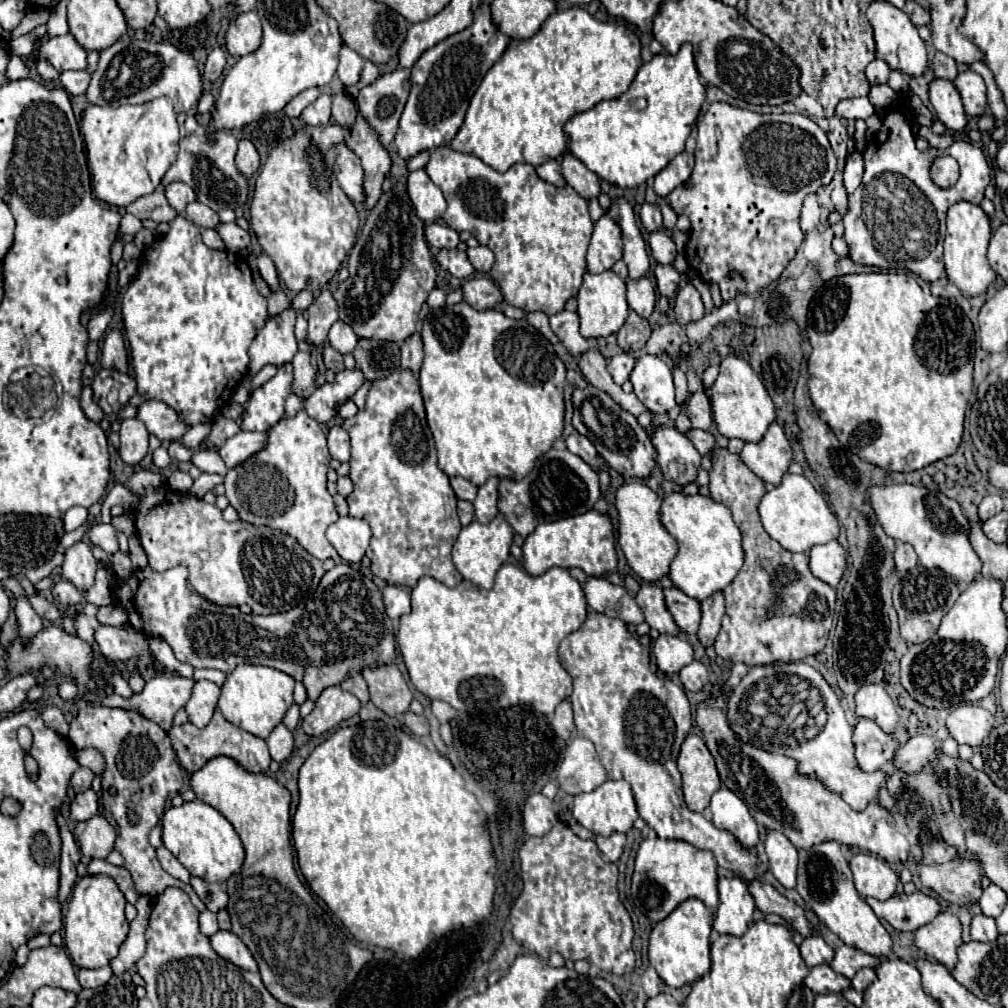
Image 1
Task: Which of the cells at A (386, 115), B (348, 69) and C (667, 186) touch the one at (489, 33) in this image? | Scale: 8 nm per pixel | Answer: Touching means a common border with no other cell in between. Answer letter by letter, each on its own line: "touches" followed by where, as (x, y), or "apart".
A: touches (403, 106)
B: apart
C: apart

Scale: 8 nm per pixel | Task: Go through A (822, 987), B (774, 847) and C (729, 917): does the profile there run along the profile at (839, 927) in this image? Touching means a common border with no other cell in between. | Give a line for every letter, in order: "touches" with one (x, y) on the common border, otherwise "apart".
A: apart
B: touches (797, 868)
C: apart

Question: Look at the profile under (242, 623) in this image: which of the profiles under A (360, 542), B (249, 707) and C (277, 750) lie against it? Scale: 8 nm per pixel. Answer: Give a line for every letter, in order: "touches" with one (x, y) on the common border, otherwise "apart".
A: touches (349, 563)
B: touches (263, 665)
C: apart

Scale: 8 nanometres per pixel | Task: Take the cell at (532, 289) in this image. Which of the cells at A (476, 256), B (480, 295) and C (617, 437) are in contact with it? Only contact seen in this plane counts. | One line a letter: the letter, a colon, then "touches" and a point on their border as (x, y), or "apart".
A: touches (493, 255)
B: touches (497, 286)
C: apart

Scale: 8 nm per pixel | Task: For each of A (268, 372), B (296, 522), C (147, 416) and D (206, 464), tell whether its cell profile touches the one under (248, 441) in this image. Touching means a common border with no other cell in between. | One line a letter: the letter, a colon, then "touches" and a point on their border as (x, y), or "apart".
A: apart
B: touches (253, 454)
C: apart
D: touches (223, 460)

